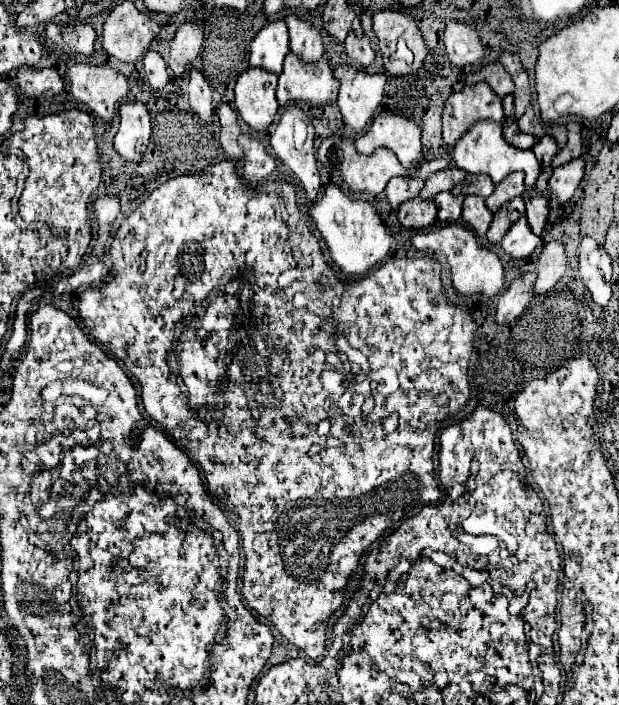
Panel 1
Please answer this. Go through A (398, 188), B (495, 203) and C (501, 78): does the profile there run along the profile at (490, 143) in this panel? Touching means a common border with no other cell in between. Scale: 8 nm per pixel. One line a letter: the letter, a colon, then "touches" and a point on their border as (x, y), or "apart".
A: apart
B: touches (511, 173)
C: apart

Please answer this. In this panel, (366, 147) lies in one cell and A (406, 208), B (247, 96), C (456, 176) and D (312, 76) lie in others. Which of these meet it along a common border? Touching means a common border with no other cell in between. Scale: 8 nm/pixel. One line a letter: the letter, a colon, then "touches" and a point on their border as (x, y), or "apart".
A: apart
B: apart
C: touches (434, 172)
D: apart

